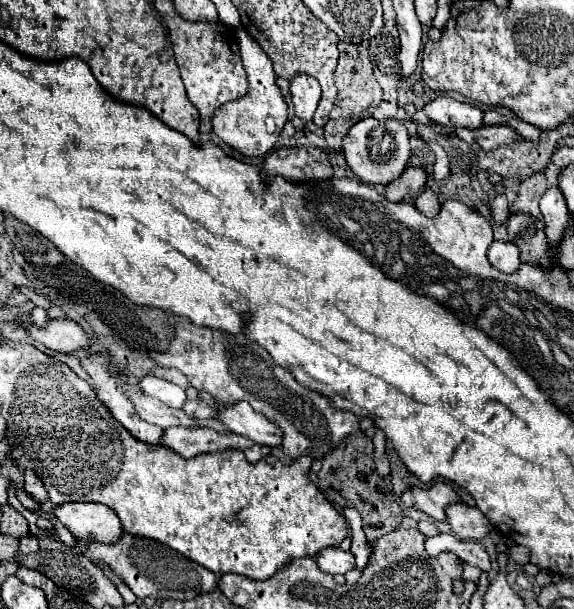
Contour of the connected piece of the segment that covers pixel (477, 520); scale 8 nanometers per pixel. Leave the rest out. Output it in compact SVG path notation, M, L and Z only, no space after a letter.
M460 501L448 505L446 523L458 539L482 539L492 529L490 521L476 507L468 507Z

